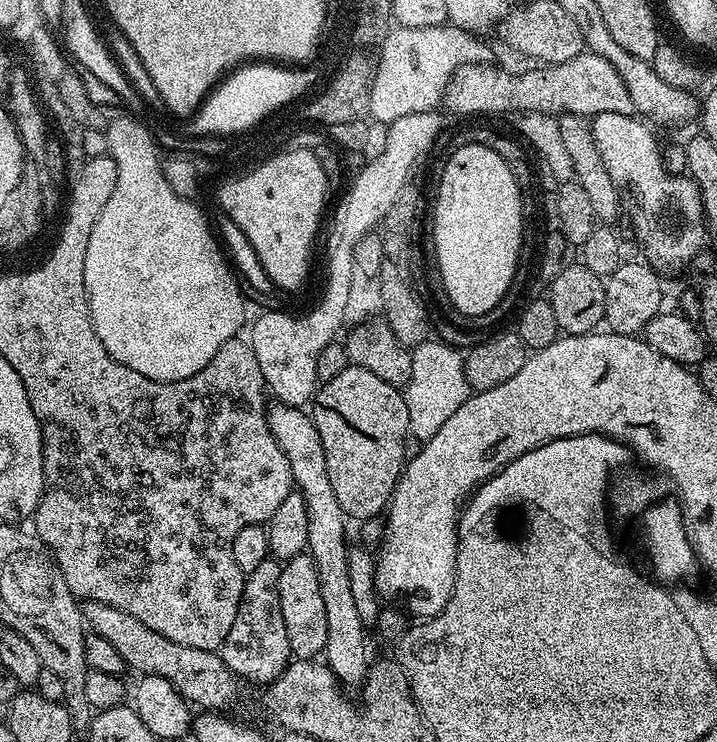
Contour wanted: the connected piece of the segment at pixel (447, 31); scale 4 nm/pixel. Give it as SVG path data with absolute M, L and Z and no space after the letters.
M447 22L429 28L393 27L378 48L368 116L389 125L393 120L406 118L406 114L439 109L452 75L467 64L482 64L489 59L488 48L480 40L483 39L479 35Z

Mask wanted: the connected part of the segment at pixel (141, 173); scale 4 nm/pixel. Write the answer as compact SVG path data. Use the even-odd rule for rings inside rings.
M124 116L107 123L104 139L118 169L118 182L94 222L86 248L83 282L88 314L99 341L116 361L151 380L190 378L218 354L225 342L237 339L236 331L244 324L241 281L200 204L170 190L162 165L152 168L152 148L158 142L151 132L136 119Z

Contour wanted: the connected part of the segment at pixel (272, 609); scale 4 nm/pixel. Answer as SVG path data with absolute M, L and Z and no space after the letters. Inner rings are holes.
M269 558L258 566L258 570L247 573L244 578L244 589L234 618L230 634L226 634L220 657L230 666L230 670L241 681L249 680L252 684L267 686L277 680L290 663L292 651L286 638L286 622L282 622L282 606L278 598L278 582L281 565Z

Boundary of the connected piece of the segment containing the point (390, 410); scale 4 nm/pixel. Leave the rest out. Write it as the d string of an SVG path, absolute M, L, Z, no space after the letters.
M349 366L342 370L342 374L330 378L330 382L317 387L310 415L318 430L318 438L322 438L322 450L326 454L326 470L330 474L330 486L334 486L334 498L338 498L338 506L342 506L345 517L352 519L353 516L357 522L379 517L387 509L406 463L403 440L409 430L403 391L395 384L382 382L382 378L378 378L378 374L370 374L370 370Z

